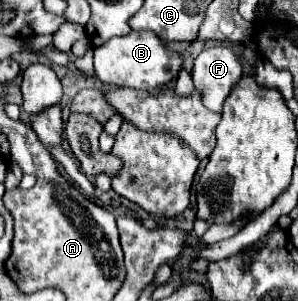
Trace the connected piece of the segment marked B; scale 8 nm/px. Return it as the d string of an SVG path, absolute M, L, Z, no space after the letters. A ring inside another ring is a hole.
M132 31L126 37L112 37L94 51L94 69L106 87L130 87L156 91L166 87L182 69L182 55L164 47L152 31Z

